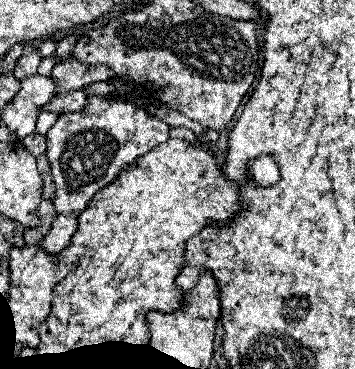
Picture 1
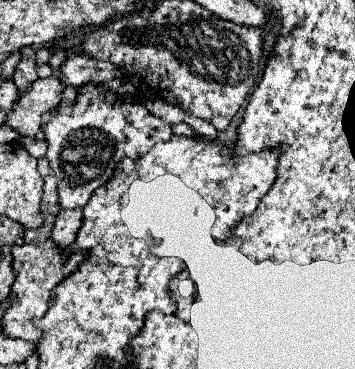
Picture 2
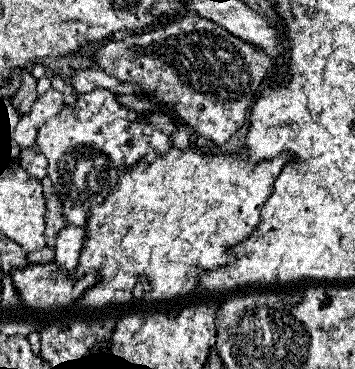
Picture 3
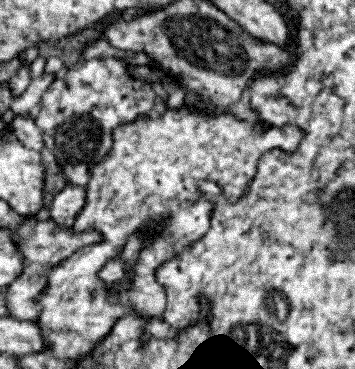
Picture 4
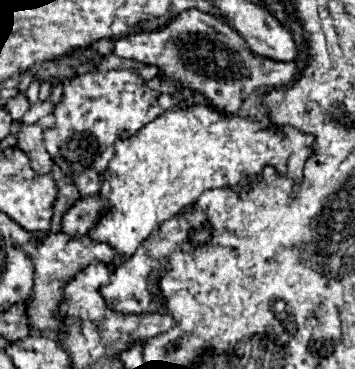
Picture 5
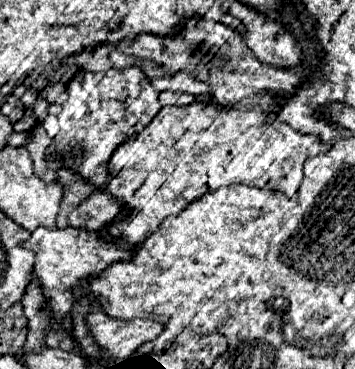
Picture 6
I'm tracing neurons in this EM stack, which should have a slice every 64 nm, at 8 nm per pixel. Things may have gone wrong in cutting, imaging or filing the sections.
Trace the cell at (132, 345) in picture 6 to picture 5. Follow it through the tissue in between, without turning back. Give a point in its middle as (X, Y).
(94, 336)

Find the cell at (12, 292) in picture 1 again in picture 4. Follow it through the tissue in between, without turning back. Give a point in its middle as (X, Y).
(44, 244)

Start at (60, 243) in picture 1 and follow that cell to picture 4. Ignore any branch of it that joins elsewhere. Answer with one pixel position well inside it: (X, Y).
(66, 204)

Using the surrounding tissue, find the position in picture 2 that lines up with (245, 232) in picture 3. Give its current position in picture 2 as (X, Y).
(245, 211)

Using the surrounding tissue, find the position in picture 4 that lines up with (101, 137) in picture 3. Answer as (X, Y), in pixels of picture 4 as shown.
(97, 106)

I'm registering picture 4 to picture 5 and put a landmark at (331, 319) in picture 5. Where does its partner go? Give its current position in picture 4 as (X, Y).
(321, 312)

